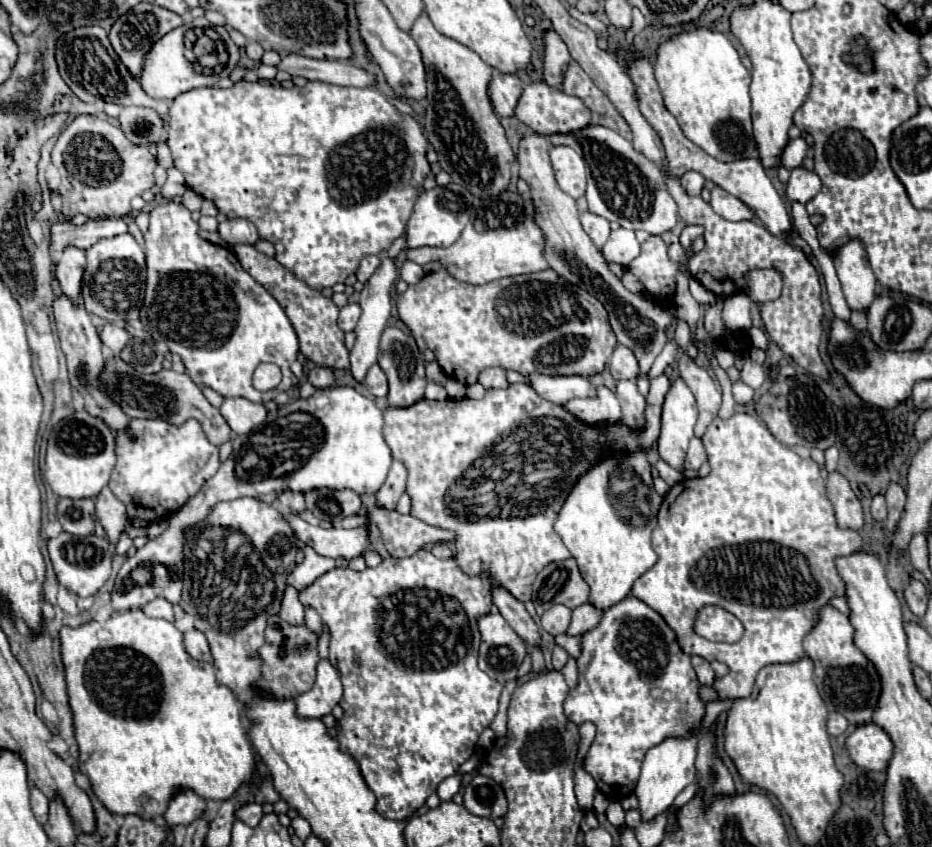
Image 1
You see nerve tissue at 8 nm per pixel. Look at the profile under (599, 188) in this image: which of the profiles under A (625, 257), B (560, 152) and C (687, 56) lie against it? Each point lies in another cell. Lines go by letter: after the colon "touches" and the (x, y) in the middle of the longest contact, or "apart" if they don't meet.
A: touches (627, 228)
B: touches (587, 171)
C: apart

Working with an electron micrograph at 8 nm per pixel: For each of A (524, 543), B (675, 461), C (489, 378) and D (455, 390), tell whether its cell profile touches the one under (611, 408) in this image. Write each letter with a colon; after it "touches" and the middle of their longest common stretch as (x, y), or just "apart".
A: touches (586, 423)
B: apart
C: apart
D: apart

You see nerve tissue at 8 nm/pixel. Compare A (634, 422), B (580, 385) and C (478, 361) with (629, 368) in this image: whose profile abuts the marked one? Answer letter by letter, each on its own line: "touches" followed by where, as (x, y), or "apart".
A: touches (624, 379)
B: apart
C: touches (612, 351)

